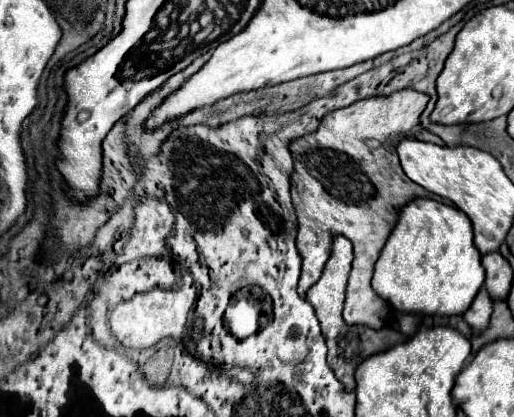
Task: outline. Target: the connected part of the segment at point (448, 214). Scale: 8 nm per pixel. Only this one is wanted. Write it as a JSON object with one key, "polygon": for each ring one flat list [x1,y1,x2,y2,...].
{"polygon":[[415,199,401,209,399,221,387,239,373,273,373,289,397,311,423,315,461,315,471,305,475,293,481,289,485,271,481,267,481,253,473,245,473,229,469,217,449,205,433,199]]}

